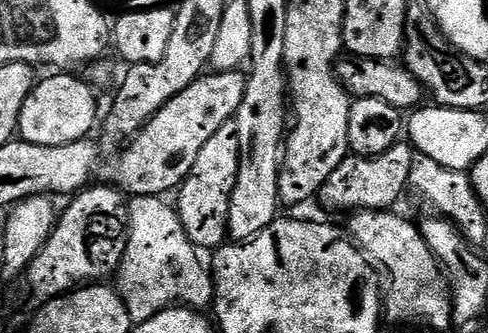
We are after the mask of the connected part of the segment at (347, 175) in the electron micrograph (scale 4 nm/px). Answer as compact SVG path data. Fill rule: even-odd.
M407 141L396 143L386 153L370 157L349 154L347 159L326 177L318 196L321 203L328 211L387 211L395 208L395 203L404 195L404 190L409 190L411 181L411 165L414 162L416 151L413 144Z

